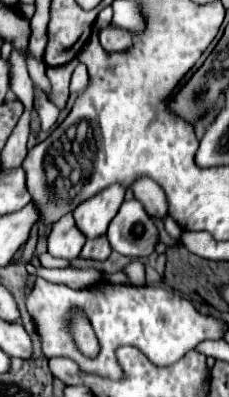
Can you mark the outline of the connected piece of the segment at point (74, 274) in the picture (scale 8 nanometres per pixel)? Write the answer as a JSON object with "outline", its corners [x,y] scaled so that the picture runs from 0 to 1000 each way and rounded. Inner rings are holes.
{"outline":[[[118,662],[109,673],[118,683],[166,698],[192,698],[201,708],[271,713],[271,718],[297,718],[306,728],[367,728],[445,703],[445,688],[428,678],[332,678],[332,673],[192,678],[192,673],[148,673],[135,662]]]}

